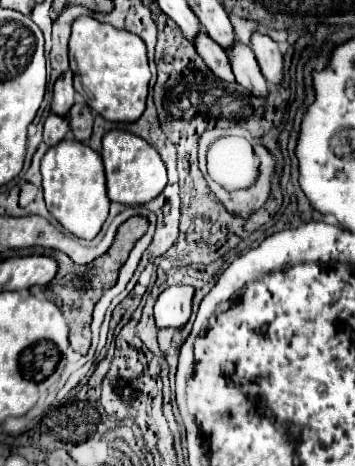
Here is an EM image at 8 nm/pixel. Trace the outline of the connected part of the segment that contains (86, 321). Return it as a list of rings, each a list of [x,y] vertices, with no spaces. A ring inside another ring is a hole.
[[[64,303],[64,315],[70,321],[70,345],[74,351],[80,355],[86,355],[90,349],[90,321],[92,321],[92,311],[82,309],[82,311],[70,311],[70,303]]]

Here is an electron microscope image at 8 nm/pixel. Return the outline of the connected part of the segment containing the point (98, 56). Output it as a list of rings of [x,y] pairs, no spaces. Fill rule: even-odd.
[[[78,17],[72,23],[70,33],[70,69],[74,71],[74,85],[86,99],[108,121],[136,121],[146,109],[148,95],[148,57],[144,41],[124,29],[116,29],[108,23],[100,23],[92,17]]]

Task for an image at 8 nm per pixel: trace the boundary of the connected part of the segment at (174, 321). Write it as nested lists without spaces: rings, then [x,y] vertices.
[[[174,285],[162,291],[154,305],[154,321],[158,329],[182,327],[190,319],[194,287]]]

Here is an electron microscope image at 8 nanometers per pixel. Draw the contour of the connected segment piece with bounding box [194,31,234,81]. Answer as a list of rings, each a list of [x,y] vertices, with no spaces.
[[[200,31],[200,35],[196,35],[194,47],[200,53],[200,57],[206,61],[206,65],[214,71],[216,77],[220,77],[224,81],[234,81],[234,75],[232,75],[232,69],[230,69],[224,49],[216,41],[208,39],[206,31]]]

